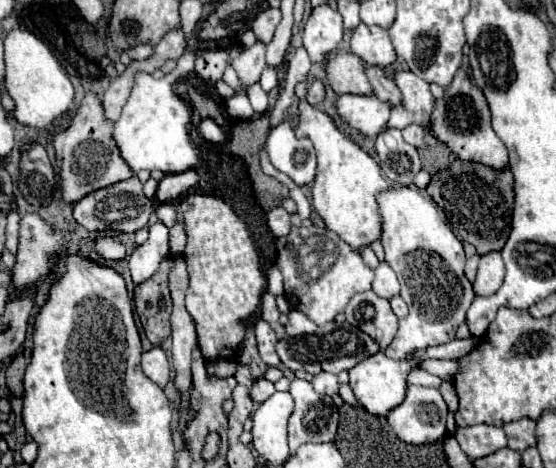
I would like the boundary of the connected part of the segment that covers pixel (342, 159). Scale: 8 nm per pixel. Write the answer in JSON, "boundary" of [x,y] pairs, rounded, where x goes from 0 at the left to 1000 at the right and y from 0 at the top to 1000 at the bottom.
{"boundary":[[[538,222],[534,235],[534,295],[556,295],[570,329],[570,380],[563,410],[563,444],[581,466],[585,487],[606,496],[638,538],[685,513],[685,453],[678,410],[700,406],[703,389],[685,372],[678,338],[664,333],[642,303],[635,303],[606,261],[581,235],[559,222]]]}

